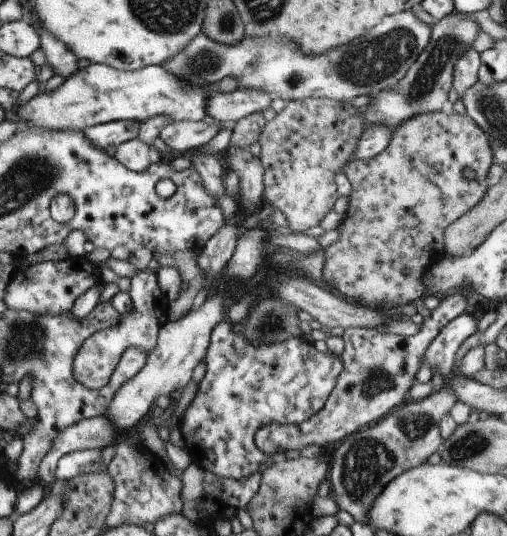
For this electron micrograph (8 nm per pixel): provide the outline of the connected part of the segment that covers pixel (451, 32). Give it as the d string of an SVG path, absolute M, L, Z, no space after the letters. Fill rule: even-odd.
M464 16L444 17L439 20L432 27L432 41L411 66L408 74L395 87L374 96L372 103L363 111L366 127L372 123L386 123L395 131L416 115L447 109L449 91L454 87L457 60L471 46L477 33L479 27Z

